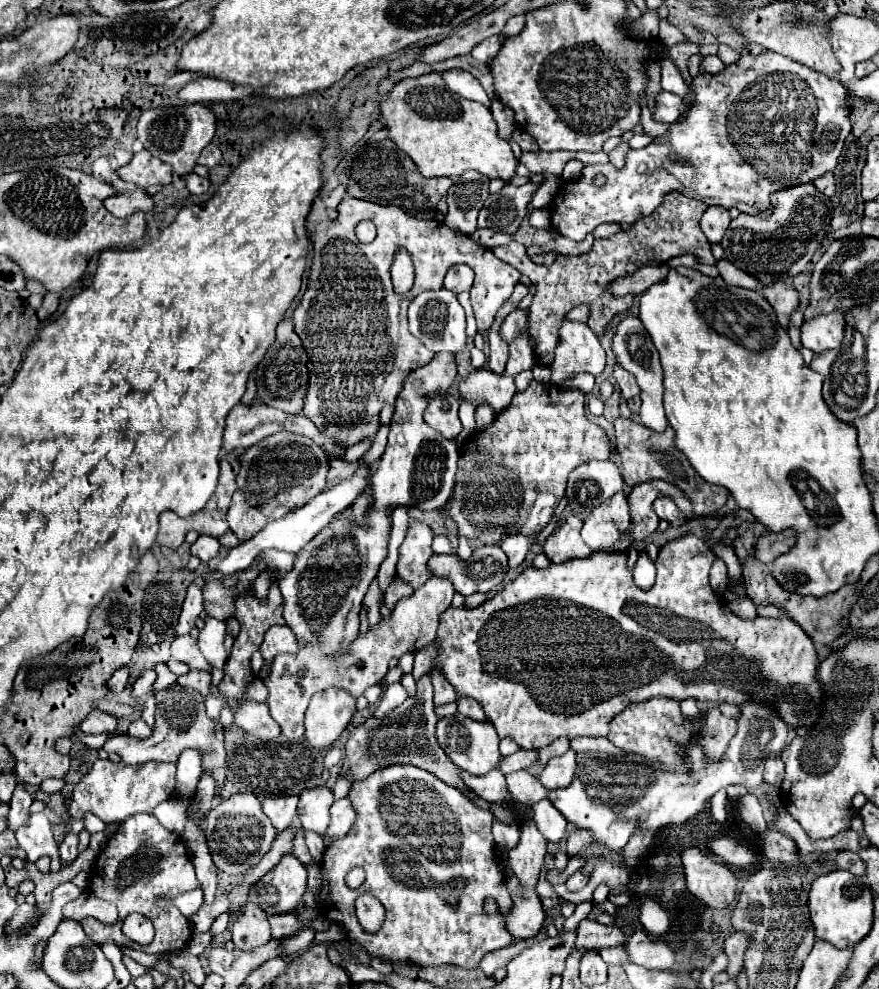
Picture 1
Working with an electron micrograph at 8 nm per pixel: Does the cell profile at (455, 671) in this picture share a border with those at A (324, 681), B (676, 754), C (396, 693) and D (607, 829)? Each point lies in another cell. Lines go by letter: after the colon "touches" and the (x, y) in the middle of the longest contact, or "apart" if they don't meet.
A: touches (438, 624)
B: touches (639, 702)
C: apart
D: touches (770, 704)

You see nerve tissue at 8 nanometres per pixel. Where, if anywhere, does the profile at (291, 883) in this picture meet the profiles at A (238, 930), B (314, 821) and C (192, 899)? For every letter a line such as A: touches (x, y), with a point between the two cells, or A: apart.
A: touches (259, 906)
B: apart
C: apart

